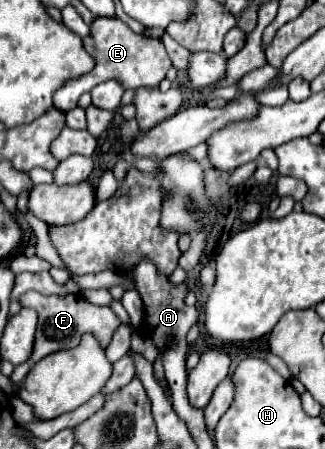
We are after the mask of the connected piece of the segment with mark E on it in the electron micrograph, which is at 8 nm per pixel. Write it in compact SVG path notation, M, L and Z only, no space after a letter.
M95 18L91 24L91 34L83 38L85 50L95 56L95 68L87 74L83 74L79 80L67 82L63 88L59 88L53 96L55 108L61 112L73 110L77 106L77 100L81 94L91 92L97 84L105 80L119 80L125 90L135 90L135 88L157 88L159 82L165 78L167 70L171 68L171 60L161 44L161 40L151 40L143 38L141 34L131 32L127 24L123 24L117 18Z

